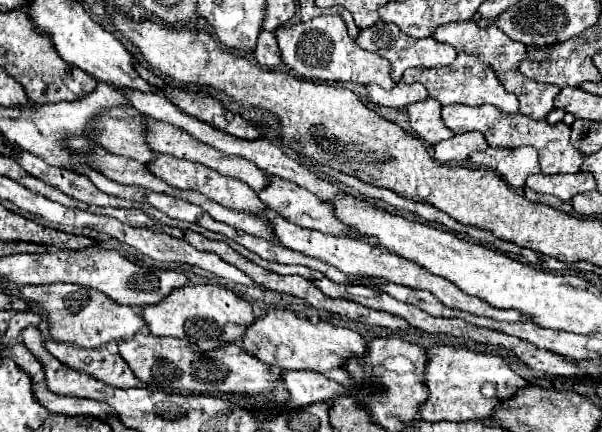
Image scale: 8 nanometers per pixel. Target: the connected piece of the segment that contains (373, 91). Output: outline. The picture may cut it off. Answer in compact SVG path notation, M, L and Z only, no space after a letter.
M398 82L392 90L384 90L376 84L368 84L366 90L368 90L368 96L372 98L372 102L376 102L380 106L392 106L392 108L406 108L412 102L428 98L426 88L418 82L414 82L414 84Z

